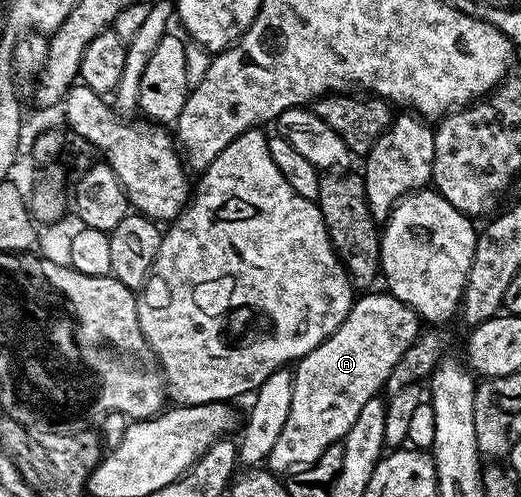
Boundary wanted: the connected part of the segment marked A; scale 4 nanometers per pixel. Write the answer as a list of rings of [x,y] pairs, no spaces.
[[[382,293],[367,294],[364,298],[356,297],[343,323],[322,344],[313,348],[313,352],[299,359],[294,367],[289,416],[265,461],[266,469],[272,474],[283,476],[296,468],[312,466],[330,446],[342,443],[349,428],[353,428],[357,421],[361,408],[365,408],[369,400],[377,397],[389,380],[393,368],[407,358],[407,349],[421,333],[421,318],[415,313],[414,308],[395,298],[394,293]]]

